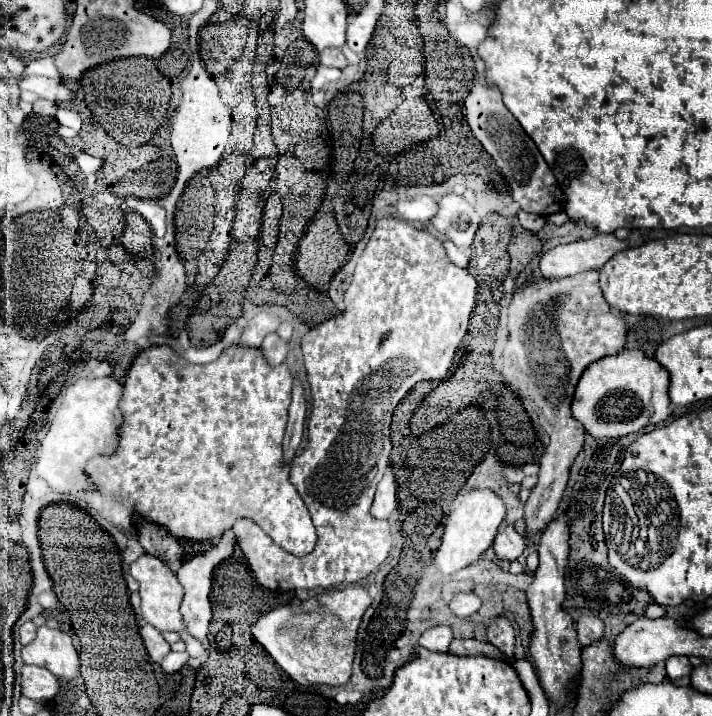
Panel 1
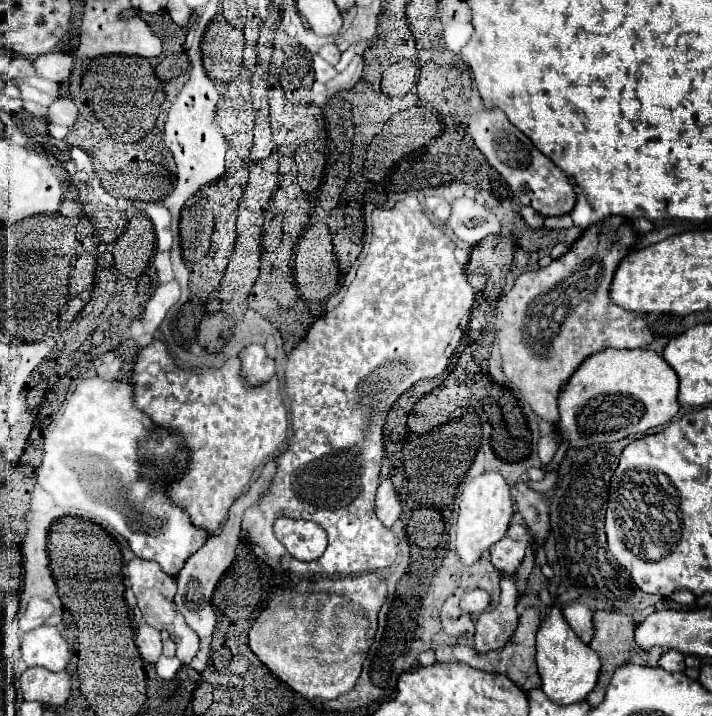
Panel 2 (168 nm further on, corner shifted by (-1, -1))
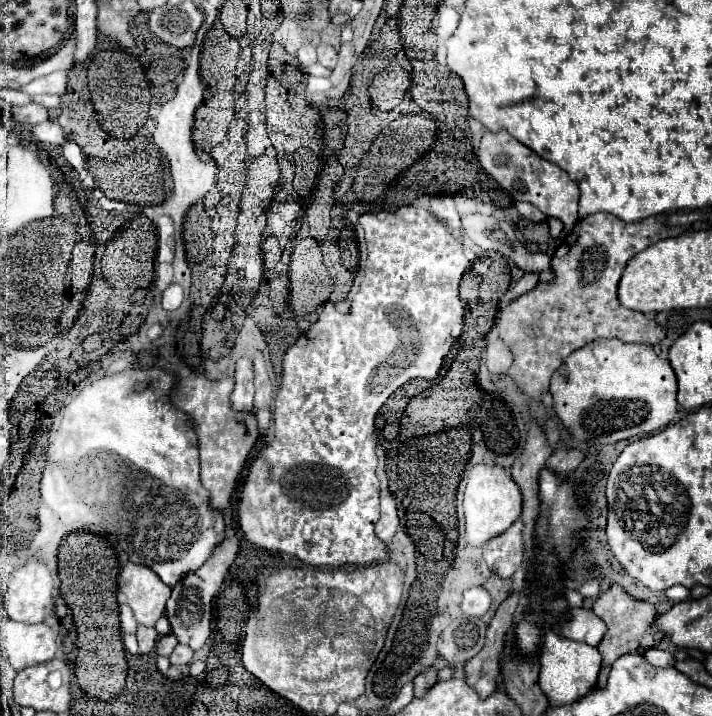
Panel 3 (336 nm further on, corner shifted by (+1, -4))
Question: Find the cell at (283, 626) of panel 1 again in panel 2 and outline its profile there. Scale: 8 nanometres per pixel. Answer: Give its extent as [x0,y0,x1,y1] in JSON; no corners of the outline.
[249,573,387,699]

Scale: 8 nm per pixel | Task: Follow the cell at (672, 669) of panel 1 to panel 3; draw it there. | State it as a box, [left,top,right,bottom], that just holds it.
[643,648,675,668]

